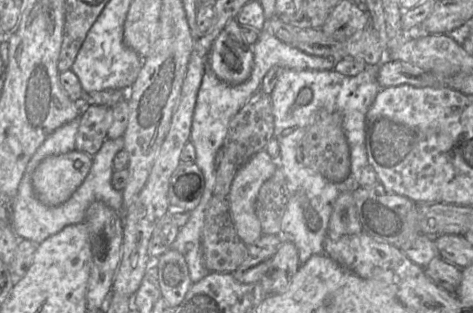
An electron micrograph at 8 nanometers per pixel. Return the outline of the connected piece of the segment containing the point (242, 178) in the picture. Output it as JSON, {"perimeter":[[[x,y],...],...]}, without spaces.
{"perimeter":[[[265,151],[252,156],[236,173],[227,196],[230,213],[239,238],[251,245],[262,236],[255,203],[263,183],[270,179],[278,167]]]}

